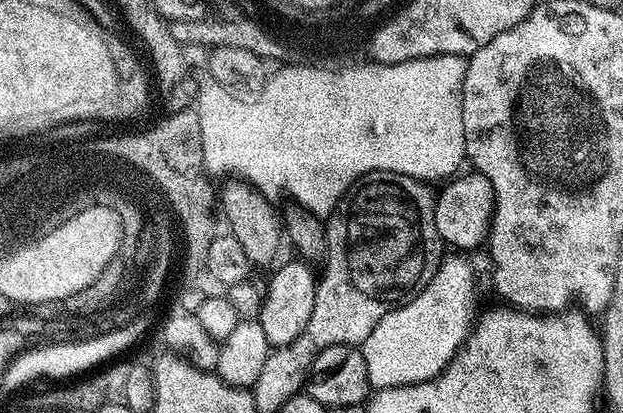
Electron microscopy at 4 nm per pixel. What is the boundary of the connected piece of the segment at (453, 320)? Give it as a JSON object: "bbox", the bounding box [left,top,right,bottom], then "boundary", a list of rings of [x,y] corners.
{"bbox":[364,257,478,390],"boundary":[[[445,257],[434,272],[434,280],[414,300],[399,306],[378,320],[378,328],[366,336],[364,360],[369,387],[376,390],[399,386],[417,386],[437,378],[468,341],[478,318],[476,310],[476,274],[467,257]]]}

